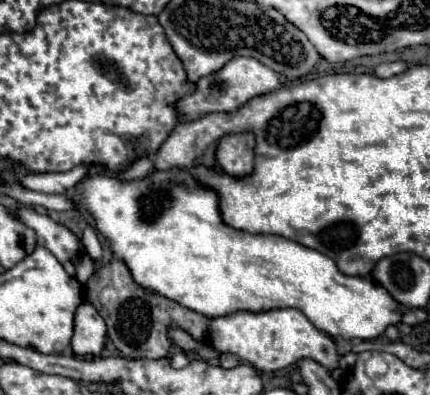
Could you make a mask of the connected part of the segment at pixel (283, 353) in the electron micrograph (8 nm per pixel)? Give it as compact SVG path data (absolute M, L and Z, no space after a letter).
M297 308L269 310L261 314L251 312L235 312L225 318L211 320L209 326L209 344L219 354L237 354L241 360L249 362L253 368L261 372L275 372L297 364L303 358L311 358L325 366L329 372L339 368L339 354L333 338L317 330L309 318Z

